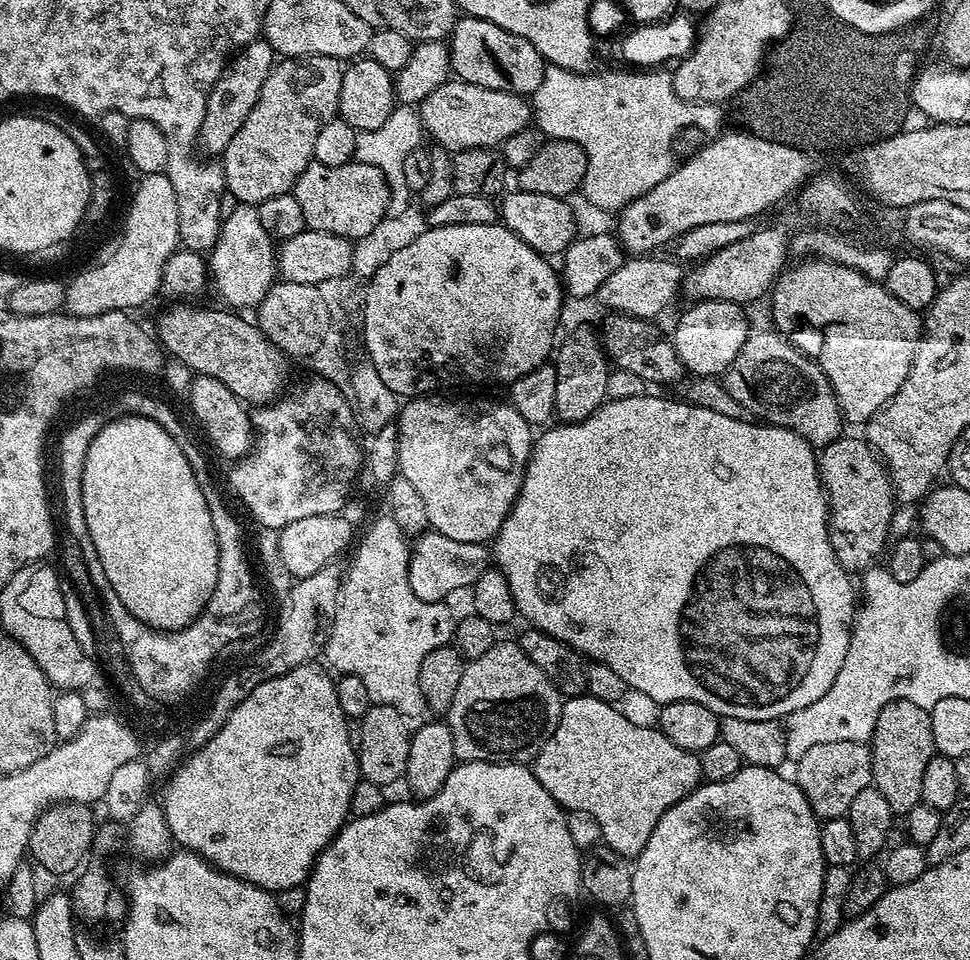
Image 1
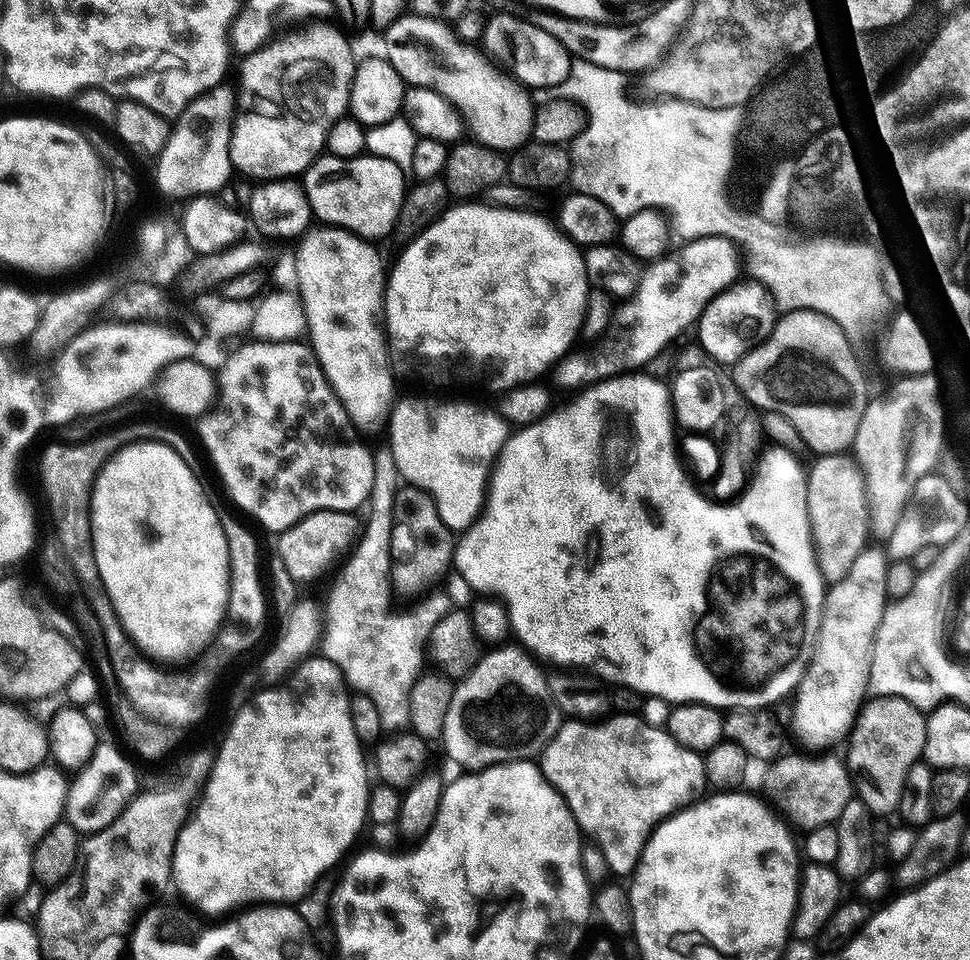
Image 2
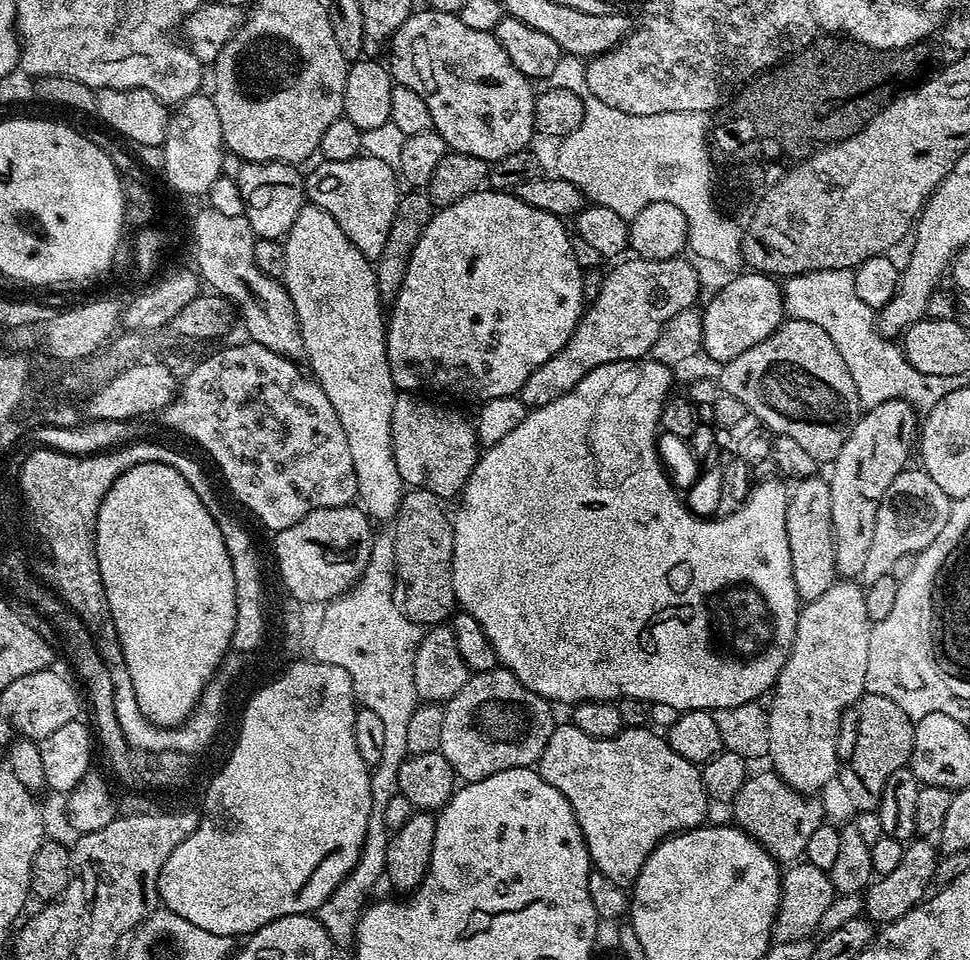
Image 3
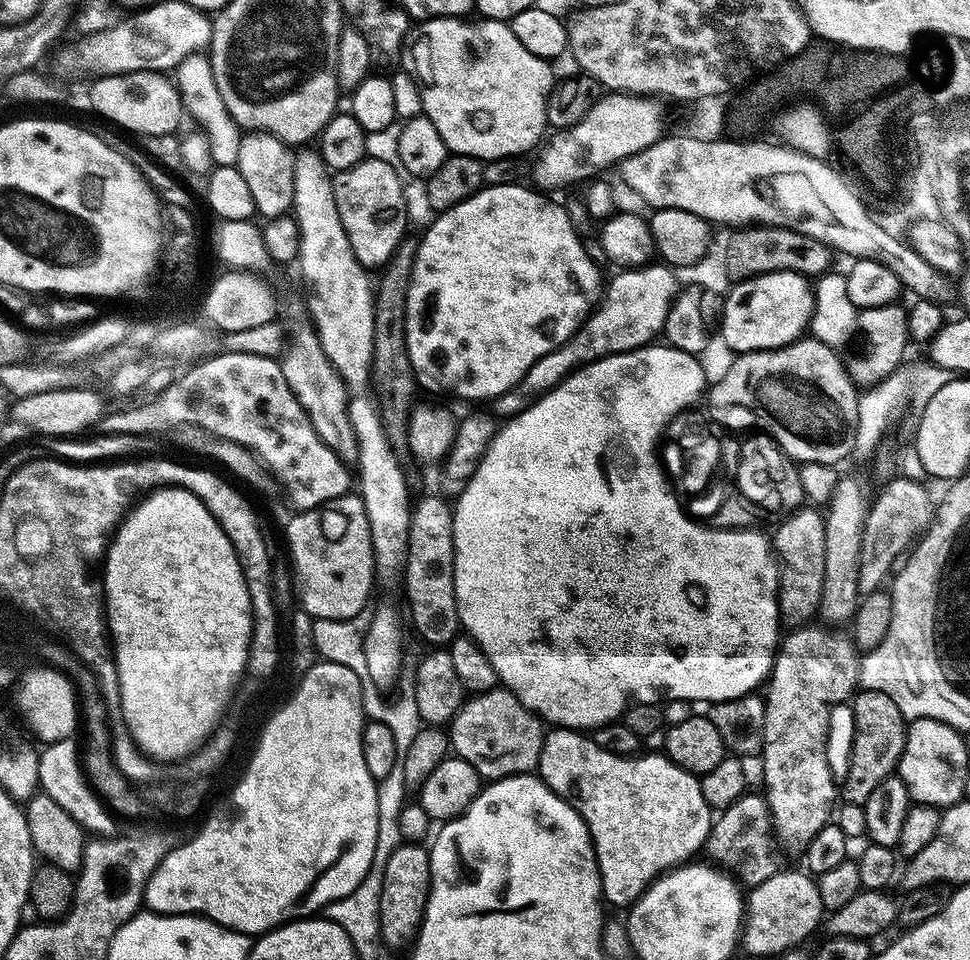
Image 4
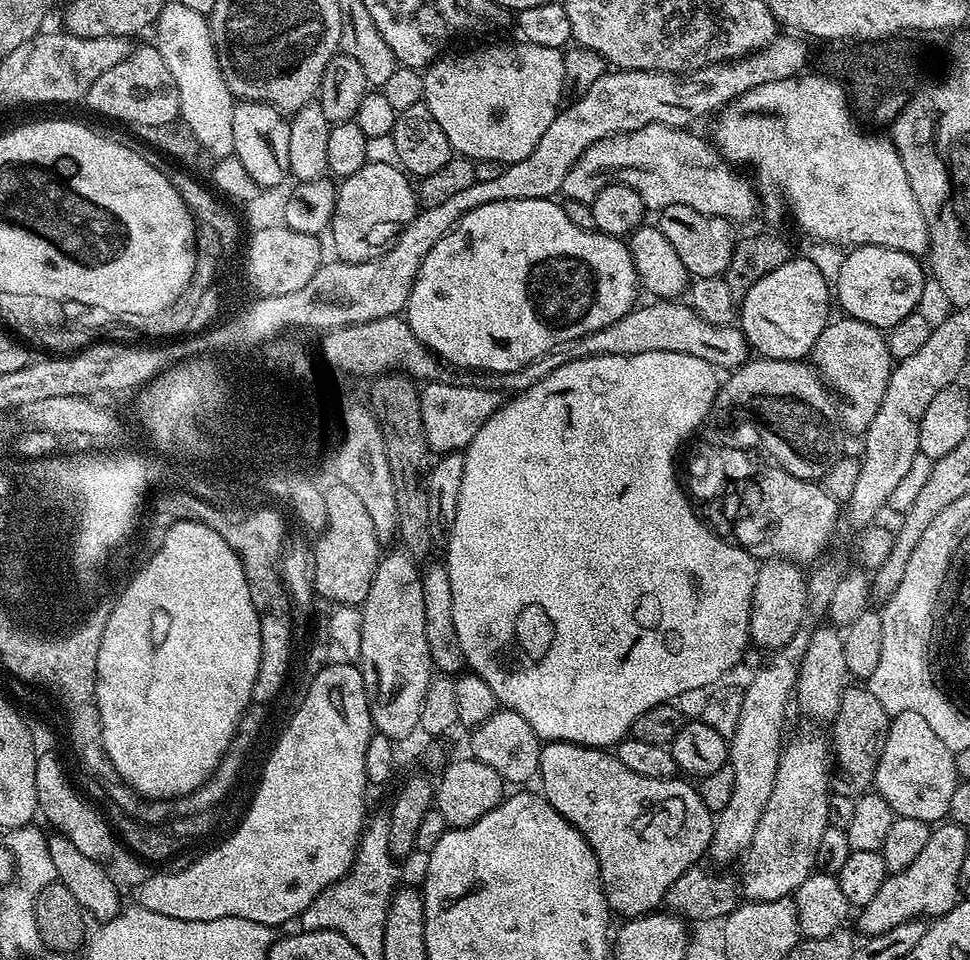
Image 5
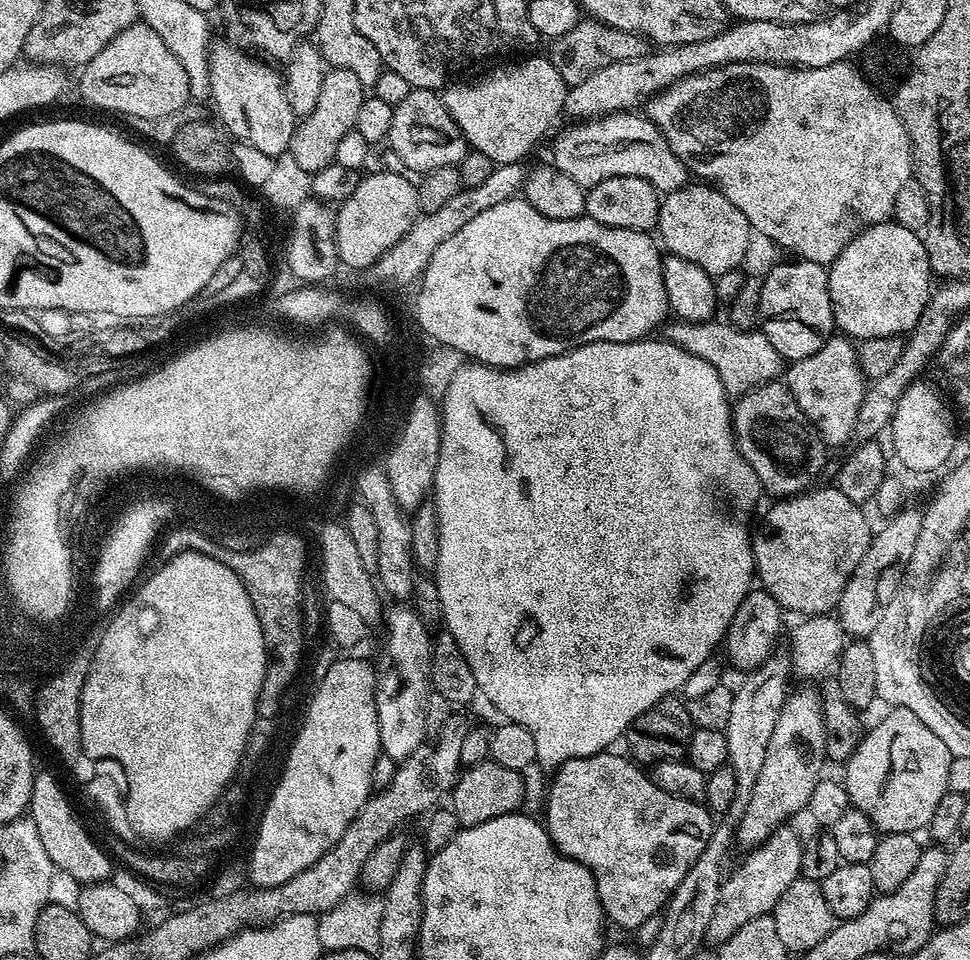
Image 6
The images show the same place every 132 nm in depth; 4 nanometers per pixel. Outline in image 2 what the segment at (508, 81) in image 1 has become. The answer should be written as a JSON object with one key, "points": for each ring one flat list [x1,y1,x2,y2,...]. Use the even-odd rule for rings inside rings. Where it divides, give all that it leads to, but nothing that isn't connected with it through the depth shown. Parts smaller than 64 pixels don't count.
{"points":[[508,12,502,13,501,16,489,15,485,19,484,32,481,33,478,44,483,55,497,69,503,70,517,84,529,90,559,89,573,71,572,56,546,29,539,23,531,24,530,21,523,20,520,16,511,16]]}

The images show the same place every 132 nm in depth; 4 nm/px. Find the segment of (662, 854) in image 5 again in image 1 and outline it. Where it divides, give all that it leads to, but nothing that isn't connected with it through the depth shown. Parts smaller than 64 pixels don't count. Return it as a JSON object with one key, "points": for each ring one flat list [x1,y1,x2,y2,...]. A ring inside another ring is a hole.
{"points":[[587,694,569,696,563,701,558,726,537,754,534,771,538,782,542,782,561,808,568,812,590,814,590,818,602,826,603,843,625,858,642,854,662,814,696,791,702,780,697,753,674,746,674,742,670,742,659,727,634,726,627,718,622,718,617,705,598,702,598,698]]}

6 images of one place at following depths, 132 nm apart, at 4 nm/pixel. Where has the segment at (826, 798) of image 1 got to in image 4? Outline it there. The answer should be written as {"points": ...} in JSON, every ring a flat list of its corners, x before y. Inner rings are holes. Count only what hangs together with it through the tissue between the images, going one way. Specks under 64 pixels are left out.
{"points":[[745,794,742,798,738,798,734,806,723,809,713,819,708,840,703,846,703,851,708,852,707,859,713,865,731,874,748,890,757,888,778,870,777,849,774,847,772,817,768,815,768,801,763,795,752,795],[772,844,774,849,772,849]]}

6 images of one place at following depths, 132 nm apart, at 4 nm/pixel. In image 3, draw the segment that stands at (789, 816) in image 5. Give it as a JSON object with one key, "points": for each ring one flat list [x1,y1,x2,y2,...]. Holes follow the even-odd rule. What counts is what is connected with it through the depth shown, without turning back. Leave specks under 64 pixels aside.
{"points":[[837,580,821,598,807,601,802,607,795,628,794,644,786,665,779,672,772,688,774,698,768,704,770,722,769,761,777,776,796,792,816,794,837,779,840,759,837,754,839,724,843,712,853,707,865,692,867,655,871,621,866,614,863,587,854,580]]}

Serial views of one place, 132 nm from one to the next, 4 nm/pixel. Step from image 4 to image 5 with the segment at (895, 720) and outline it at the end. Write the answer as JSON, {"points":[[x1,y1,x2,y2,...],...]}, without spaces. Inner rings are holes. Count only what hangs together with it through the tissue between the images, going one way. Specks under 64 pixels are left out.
{"points":[[867,686,852,687,845,687,838,706,838,714,835,720,831,721,830,752,833,757,836,755,836,764,834,760,835,791,855,798,873,787,878,762,886,746,890,717,888,711,882,706,882,702,878,702,878,698,870,694]]}

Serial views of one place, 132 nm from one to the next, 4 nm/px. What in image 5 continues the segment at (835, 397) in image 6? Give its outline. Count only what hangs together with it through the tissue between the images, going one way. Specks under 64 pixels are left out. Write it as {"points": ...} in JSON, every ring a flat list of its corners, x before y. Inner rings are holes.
{"points":[[851,318,839,319,833,319,822,334,818,334,818,342,810,353,810,363,825,385,839,399,840,396,844,399,844,405,839,405,838,415,845,433,862,434,870,422,874,422,878,406,882,406,894,361,888,349,887,335,881,329]]}

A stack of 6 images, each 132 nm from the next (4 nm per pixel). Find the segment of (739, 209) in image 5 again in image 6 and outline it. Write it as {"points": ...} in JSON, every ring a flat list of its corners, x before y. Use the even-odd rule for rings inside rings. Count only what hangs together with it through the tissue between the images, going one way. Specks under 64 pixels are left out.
{"points":[[639,111,610,112,607,116,588,118,577,128,568,128,552,144,551,163,562,174,578,182,585,190,598,186,606,178,629,176,648,180,657,192,667,194,689,183,687,166,674,154,670,142,654,126,647,115]]}

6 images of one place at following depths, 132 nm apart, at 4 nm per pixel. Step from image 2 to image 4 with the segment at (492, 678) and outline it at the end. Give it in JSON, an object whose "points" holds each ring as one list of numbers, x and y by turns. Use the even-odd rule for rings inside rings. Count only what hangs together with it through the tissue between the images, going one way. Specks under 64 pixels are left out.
{"points":[[503,686,469,695,450,725,450,748,459,759,470,762,485,781,532,774,542,763,545,725,512,692]]}

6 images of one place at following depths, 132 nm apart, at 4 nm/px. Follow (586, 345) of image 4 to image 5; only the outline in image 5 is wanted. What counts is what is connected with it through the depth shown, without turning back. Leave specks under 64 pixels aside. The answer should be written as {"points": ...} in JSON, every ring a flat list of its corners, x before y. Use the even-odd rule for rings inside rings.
{"points":[[455,382,425,383,420,388,420,409,422,410,422,426,428,447,436,454,467,449,468,444,474,438,474,434,478,434,478,430,482,430,482,426,486,426,486,422,496,413,505,399,505,393,495,392,489,388,480,388,474,382,466,384]]}

